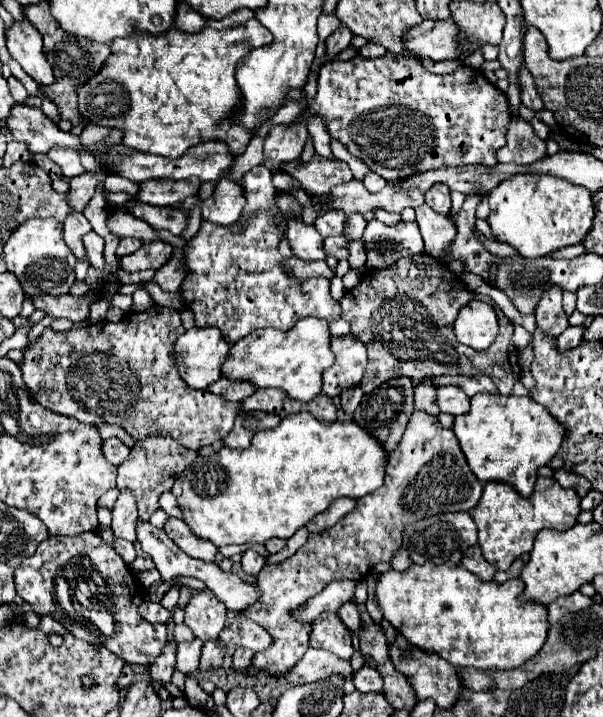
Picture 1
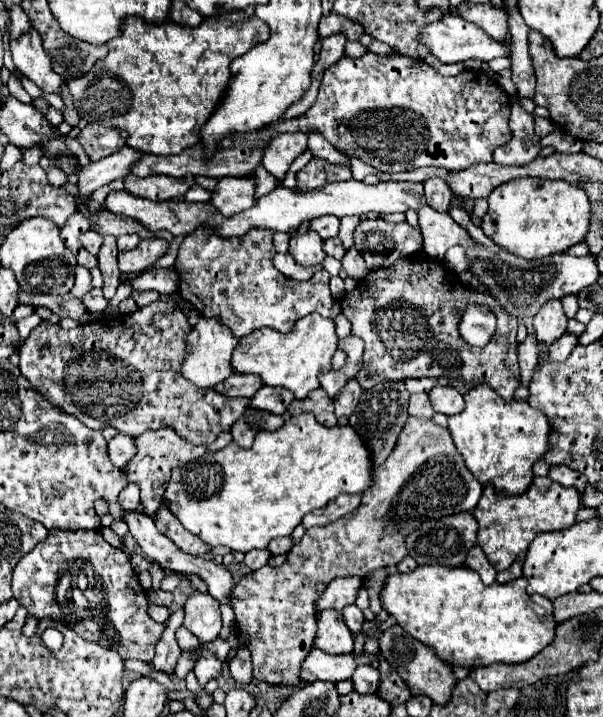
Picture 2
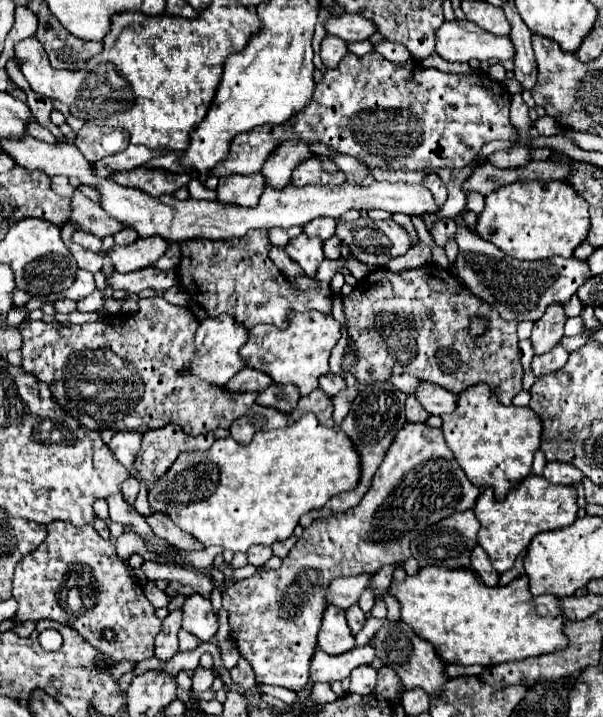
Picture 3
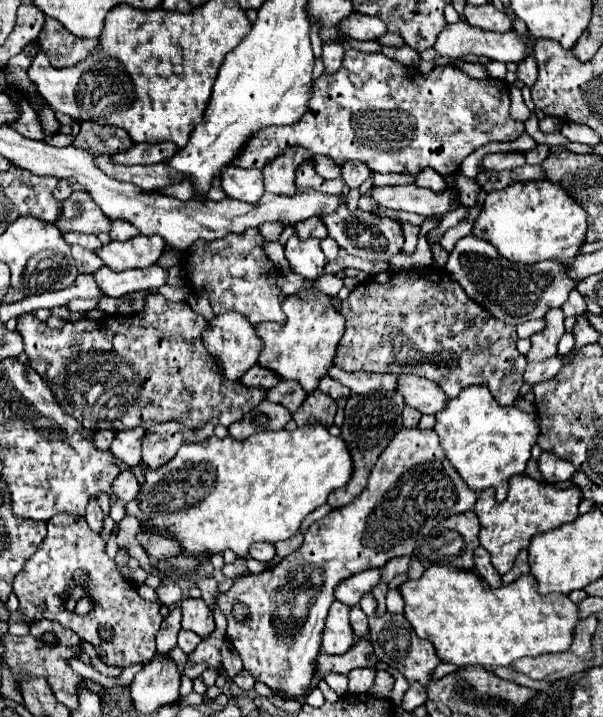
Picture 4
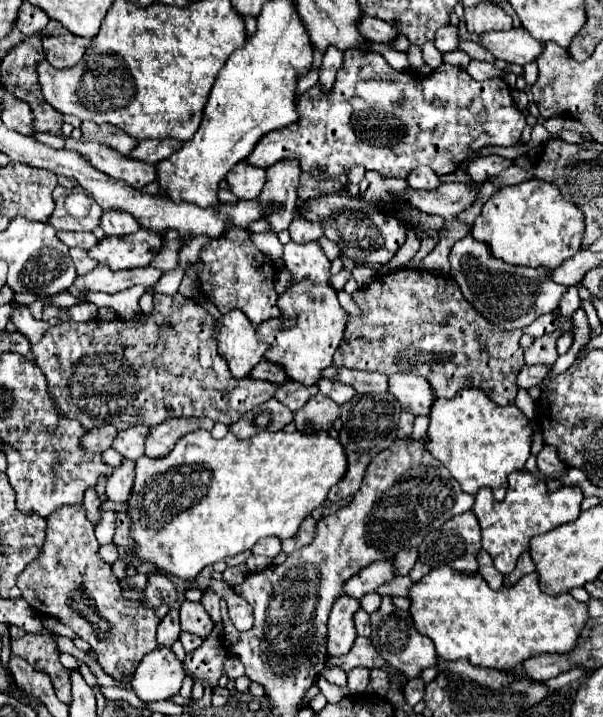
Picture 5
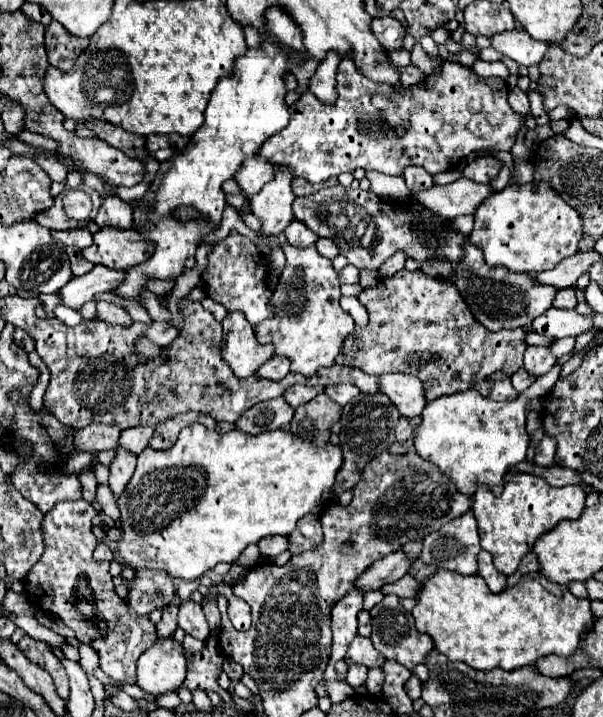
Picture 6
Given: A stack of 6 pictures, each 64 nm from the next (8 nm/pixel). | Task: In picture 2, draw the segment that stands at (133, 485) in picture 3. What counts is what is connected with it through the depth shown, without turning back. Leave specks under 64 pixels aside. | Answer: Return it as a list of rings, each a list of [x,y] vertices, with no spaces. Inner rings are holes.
[[[128,484],[128,486],[120,492],[120,496],[118,496],[118,504],[120,504],[122,510],[126,510],[126,512],[136,510],[136,506],[138,506],[138,488],[134,488],[132,484]]]

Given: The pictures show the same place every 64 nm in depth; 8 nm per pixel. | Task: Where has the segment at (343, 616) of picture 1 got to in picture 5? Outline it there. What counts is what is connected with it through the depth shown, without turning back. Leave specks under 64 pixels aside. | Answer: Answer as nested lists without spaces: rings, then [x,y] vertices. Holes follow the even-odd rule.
[[[362,608],[354,614],[354,626],[358,636],[370,636],[370,616]]]

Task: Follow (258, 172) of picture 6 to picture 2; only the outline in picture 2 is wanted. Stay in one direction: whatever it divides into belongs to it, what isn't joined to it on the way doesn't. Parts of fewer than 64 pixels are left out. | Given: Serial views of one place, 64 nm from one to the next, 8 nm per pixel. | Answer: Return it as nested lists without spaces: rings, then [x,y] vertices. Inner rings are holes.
[[[222,178],[218,180],[210,204],[224,218],[254,206],[254,182],[250,178]]]

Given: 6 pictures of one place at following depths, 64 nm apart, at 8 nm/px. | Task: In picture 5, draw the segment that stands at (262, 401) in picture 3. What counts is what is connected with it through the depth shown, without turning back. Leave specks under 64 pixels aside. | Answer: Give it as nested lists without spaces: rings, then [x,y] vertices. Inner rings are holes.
[[[288,380],[288,382],[284,382],[284,384],[276,390],[274,398],[280,400],[280,402],[282,402],[286,408],[290,408],[292,412],[296,412],[296,410],[300,410],[300,408],[306,404],[306,400],[310,400],[310,396],[314,396],[316,392],[318,392],[318,386],[306,388],[306,386],[302,386],[302,384],[298,384],[298,382]]]

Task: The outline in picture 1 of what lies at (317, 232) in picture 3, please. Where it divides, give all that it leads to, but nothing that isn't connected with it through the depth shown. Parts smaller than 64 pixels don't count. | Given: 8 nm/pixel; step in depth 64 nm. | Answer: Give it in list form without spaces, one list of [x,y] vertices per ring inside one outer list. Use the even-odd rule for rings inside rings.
[[[332,210],[332,212],[324,212],[322,216],[316,218],[314,226],[318,228],[318,232],[328,238],[328,236],[338,236],[344,230],[344,222],[346,222],[346,214],[342,210]]]

